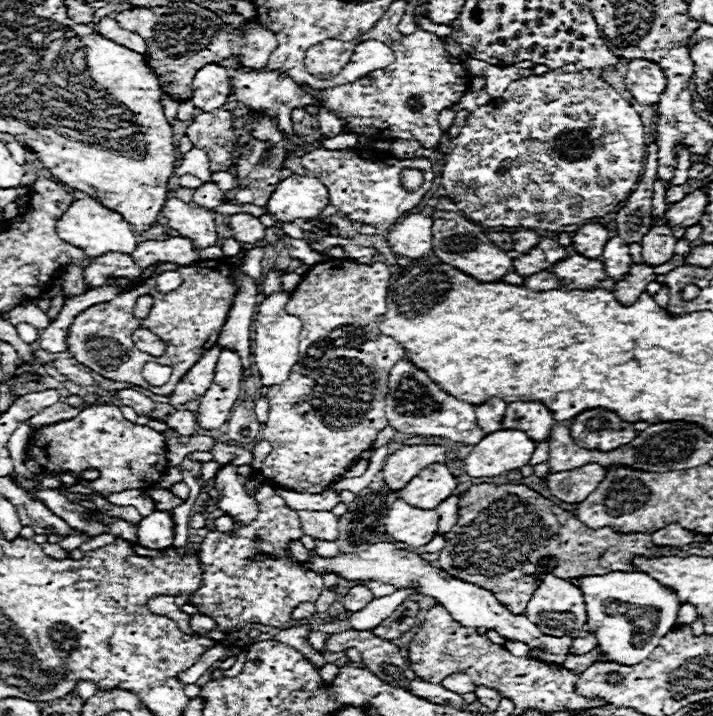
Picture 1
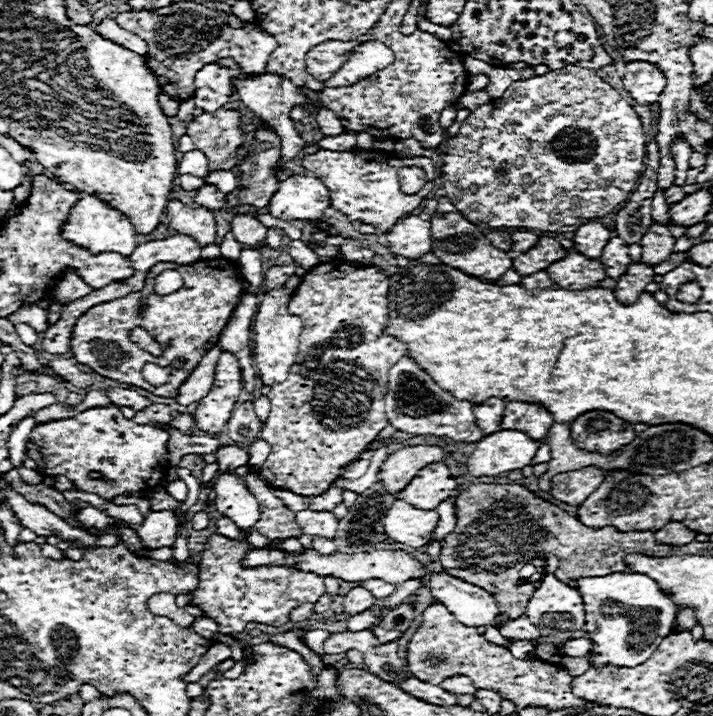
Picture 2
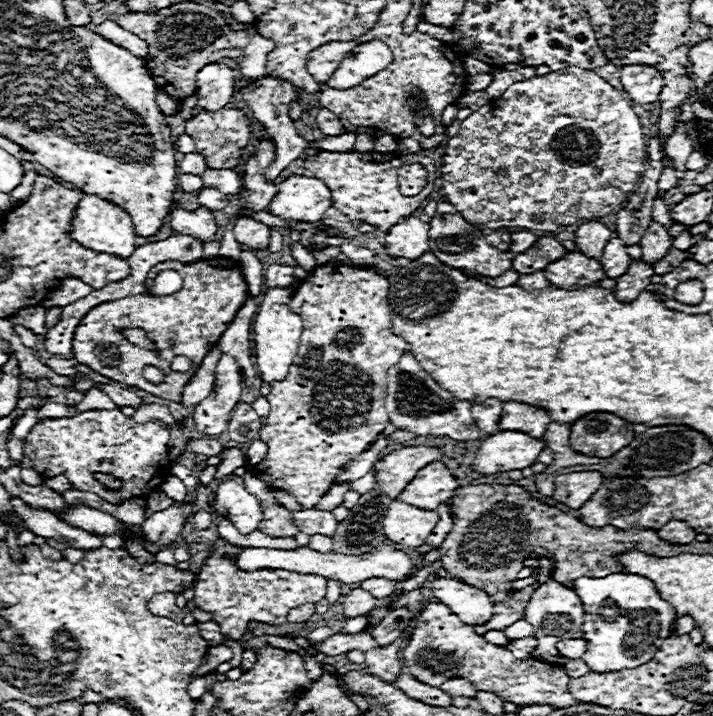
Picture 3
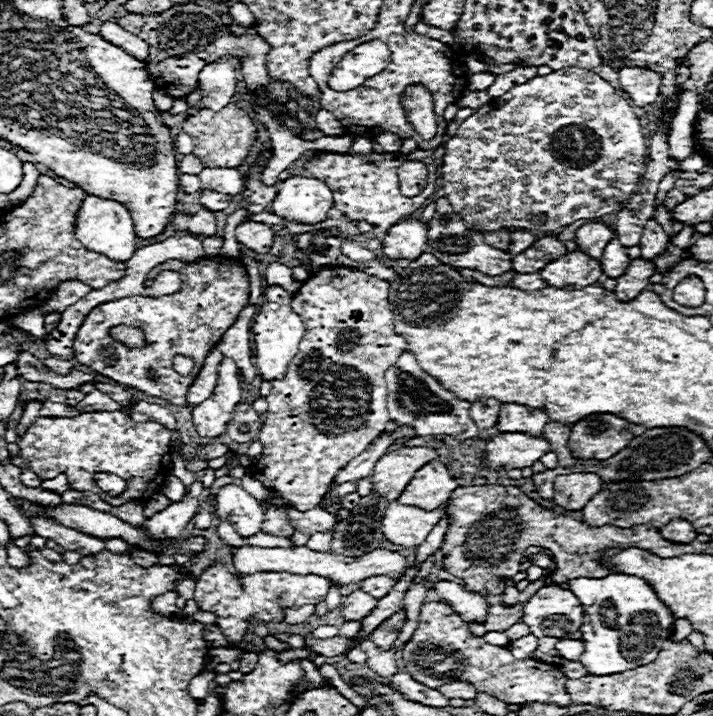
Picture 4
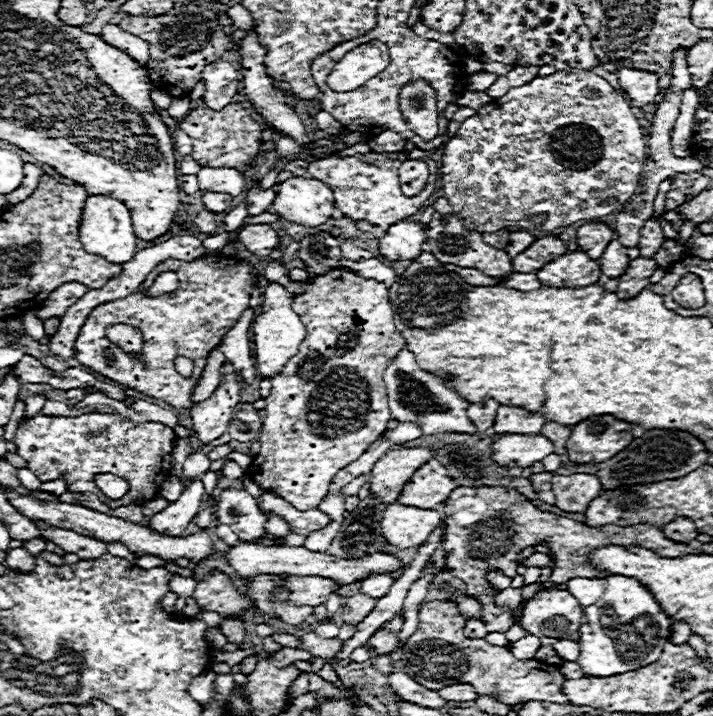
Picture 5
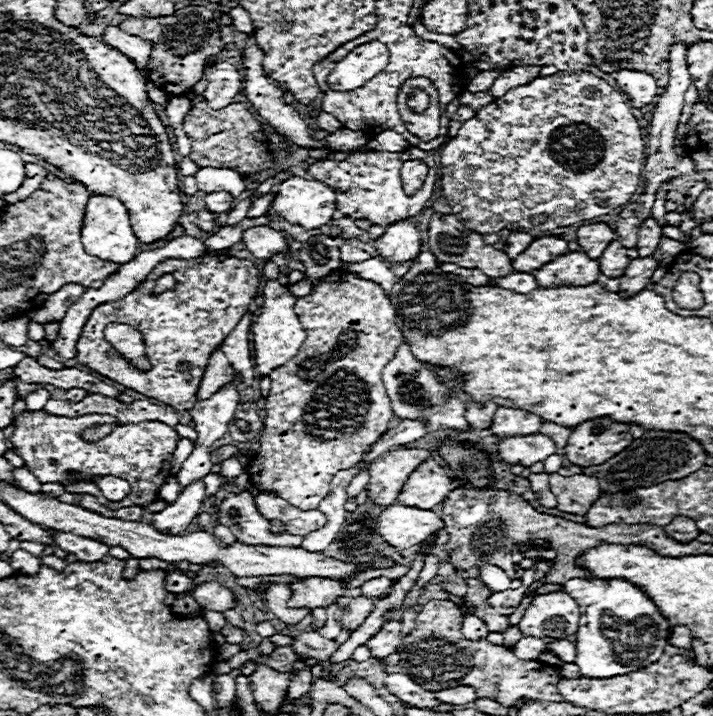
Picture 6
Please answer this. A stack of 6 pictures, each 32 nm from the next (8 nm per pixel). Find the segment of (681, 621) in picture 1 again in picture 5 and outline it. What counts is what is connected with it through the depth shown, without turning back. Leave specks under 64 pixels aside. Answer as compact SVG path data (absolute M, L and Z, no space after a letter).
M676 622L674 626L672 626L672 634L670 634L670 642L672 644L688 644L688 638L690 638L690 628L688 628L688 624L684 624L684 622Z

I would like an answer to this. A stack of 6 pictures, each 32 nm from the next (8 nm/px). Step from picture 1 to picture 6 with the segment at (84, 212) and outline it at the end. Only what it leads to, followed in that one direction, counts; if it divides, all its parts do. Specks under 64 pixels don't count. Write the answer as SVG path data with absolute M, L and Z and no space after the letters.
M92 196L86 206L84 224L82 224L82 244L88 254L104 258L114 264L126 264L134 260L138 250L138 238L132 232L126 206L112 196Z

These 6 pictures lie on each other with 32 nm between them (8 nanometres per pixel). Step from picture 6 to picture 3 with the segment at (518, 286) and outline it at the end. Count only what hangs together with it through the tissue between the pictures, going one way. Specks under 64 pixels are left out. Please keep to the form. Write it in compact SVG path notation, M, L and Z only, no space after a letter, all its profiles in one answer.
M534 272L534 274L520 274L516 286L524 288L524 290L540 290L550 286L550 282L544 278L542 272Z

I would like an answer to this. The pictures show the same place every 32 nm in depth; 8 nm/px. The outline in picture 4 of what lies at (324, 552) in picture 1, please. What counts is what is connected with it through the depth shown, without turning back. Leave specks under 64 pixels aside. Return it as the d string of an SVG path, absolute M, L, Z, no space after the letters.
M332 530L332 532L314 532L314 534L308 538L306 548L316 550L316 552L328 552L330 542L332 542L332 536L334 536L334 530Z

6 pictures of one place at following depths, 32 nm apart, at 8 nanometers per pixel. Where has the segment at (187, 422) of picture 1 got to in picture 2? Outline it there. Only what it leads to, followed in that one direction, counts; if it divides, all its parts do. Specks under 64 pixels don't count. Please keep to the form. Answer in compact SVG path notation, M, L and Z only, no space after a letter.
M180 414L180 416L172 418L170 426L178 428L178 430L184 432L184 434L190 434L190 430L192 430L192 426L194 426L194 418L192 418L190 414Z

